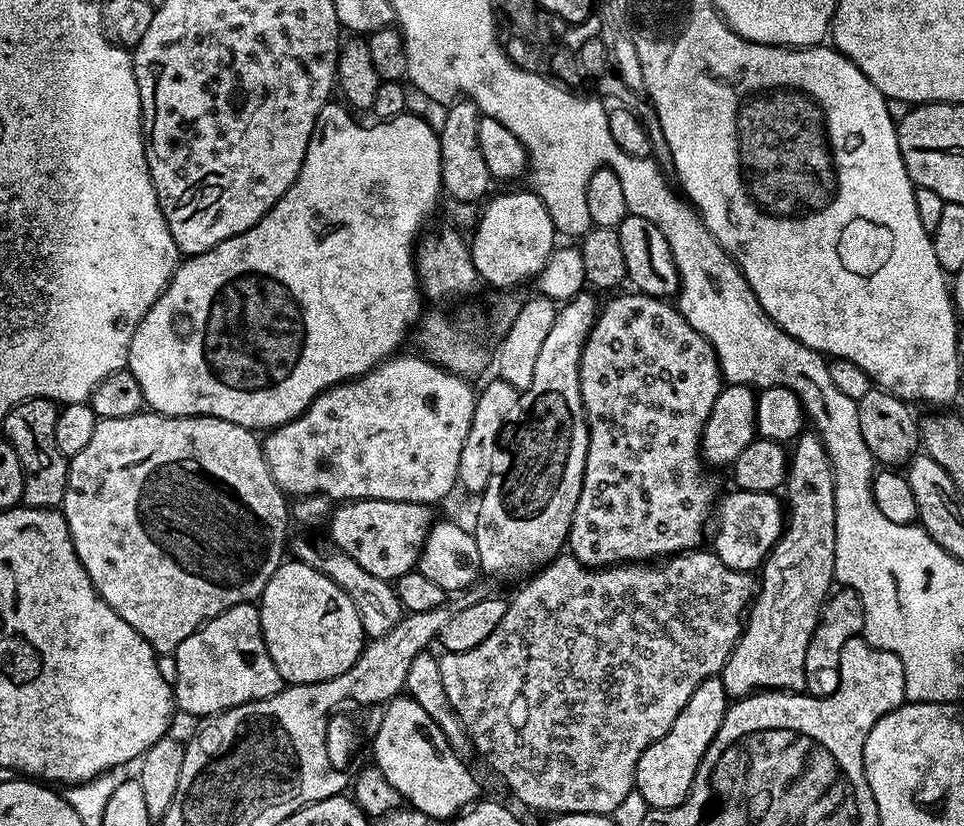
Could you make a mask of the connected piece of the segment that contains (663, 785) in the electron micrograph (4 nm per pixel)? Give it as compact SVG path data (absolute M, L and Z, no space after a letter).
M711 676L702 682L702 686L698 686L698 690L694 690L694 694L690 694L690 702L686 702L686 706L682 706L682 714L674 718L674 726L670 726L670 730L666 730L666 734L650 745L642 758L638 758L634 788L642 794L642 798L646 798L649 809L677 808L688 799L698 766L714 734L718 734L722 726L729 703L730 698L719 676Z

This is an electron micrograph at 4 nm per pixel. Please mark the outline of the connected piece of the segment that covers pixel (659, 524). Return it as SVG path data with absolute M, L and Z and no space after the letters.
M628 290L625 296L616 296L608 305L599 309L594 326L584 339L584 349L580 355L580 389L582 390L582 406L584 421L588 424L588 449L586 450L586 466L582 478L582 494L578 494L578 506L574 506L574 518L568 531L567 551L578 562L582 562L589 570L593 568L610 568L618 564L633 562L656 562L661 558L678 556L681 552L690 552L705 543L704 527L709 527L718 504L716 484L707 476L705 465L700 454L700 435L706 426L706 418L710 418L710 410L714 410L714 398L718 398L722 387L720 363L716 351L710 346L686 318L682 318L679 307L672 308L667 299L659 296L646 296L642 292Z

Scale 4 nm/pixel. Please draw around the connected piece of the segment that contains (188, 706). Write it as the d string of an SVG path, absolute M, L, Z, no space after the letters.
M252 602L205 620L197 632L176 648L174 659L174 704L188 716L217 716L234 706L270 698L282 687L278 666L274 666L266 650L259 607Z

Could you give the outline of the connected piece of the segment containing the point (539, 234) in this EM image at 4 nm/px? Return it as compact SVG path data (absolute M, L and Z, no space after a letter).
M531 190L504 192L501 196L494 196L483 205L484 213L476 224L476 233L470 236L472 261L476 267L477 277L483 283L485 280L496 288L516 288L519 284L526 283L531 276L539 277L547 269L548 262L552 259L553 251L558 244L558 233L542 198L538 198L535 192Z

